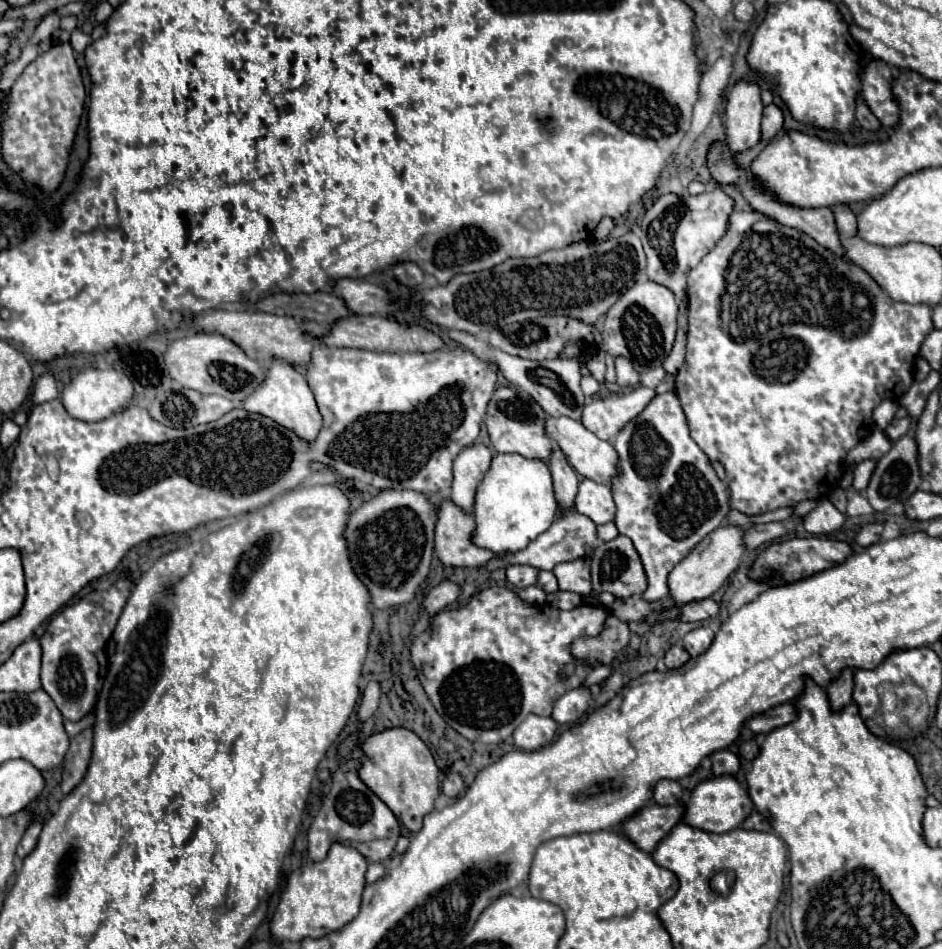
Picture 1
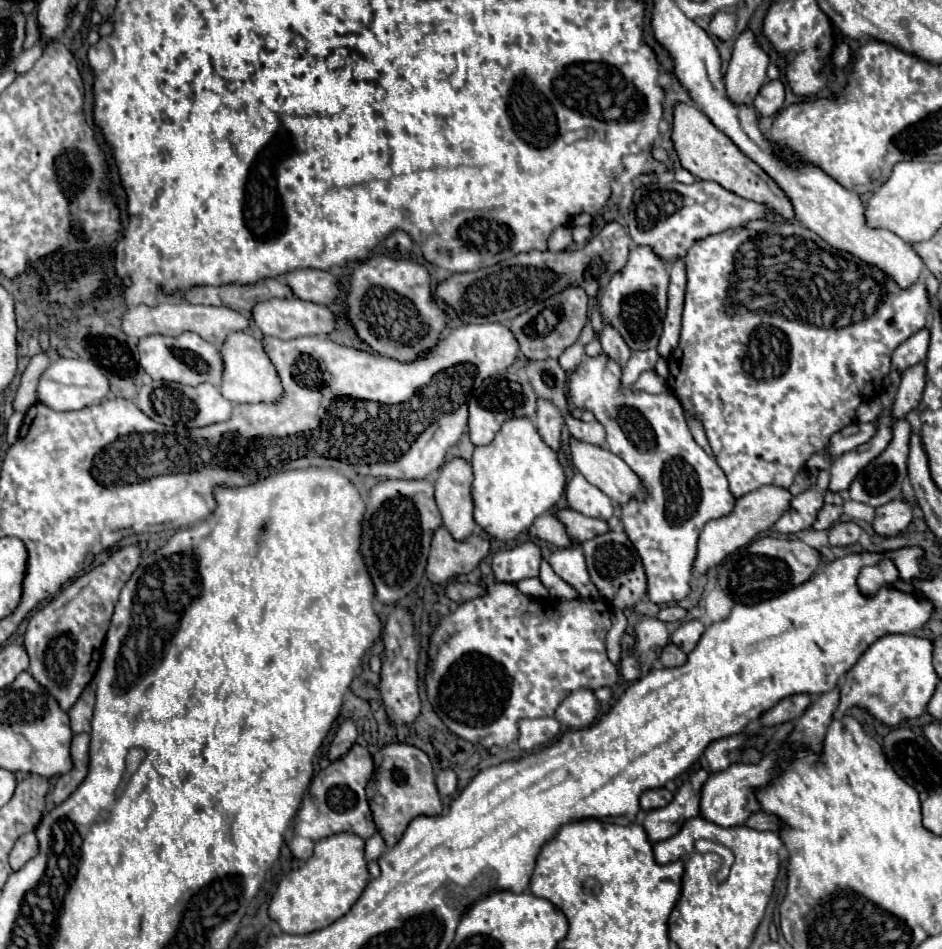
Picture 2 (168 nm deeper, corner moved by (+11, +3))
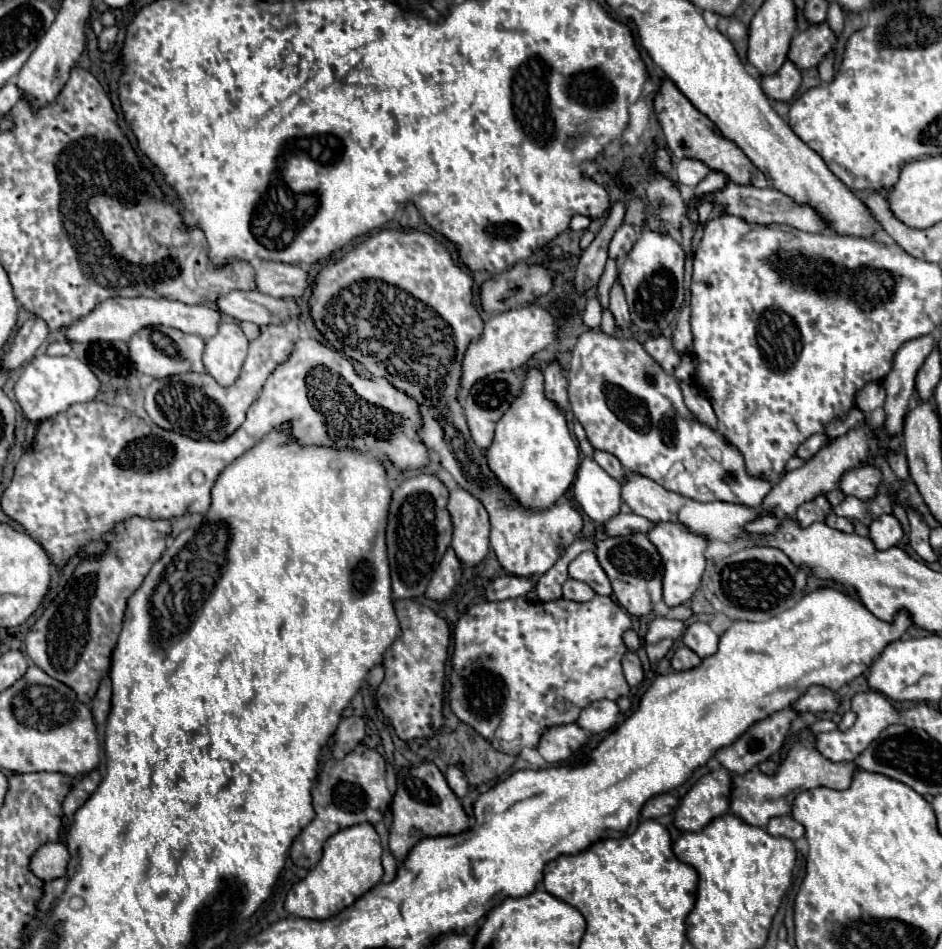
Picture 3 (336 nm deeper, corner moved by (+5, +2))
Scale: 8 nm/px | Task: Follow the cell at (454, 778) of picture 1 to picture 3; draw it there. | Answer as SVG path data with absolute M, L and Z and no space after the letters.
M450 765L448 771L446 771L446 781L450 785L450 789L458 795L458 797L464 797L468 793L468 779L466 775L456 767L456 765Z

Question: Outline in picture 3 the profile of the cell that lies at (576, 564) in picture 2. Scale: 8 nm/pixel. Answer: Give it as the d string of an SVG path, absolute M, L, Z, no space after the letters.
M594 551L580 553L568 567L568 575L572 579L588 583L598 595L612 595L612 585L608 575L604 573L602 565L598 563Z

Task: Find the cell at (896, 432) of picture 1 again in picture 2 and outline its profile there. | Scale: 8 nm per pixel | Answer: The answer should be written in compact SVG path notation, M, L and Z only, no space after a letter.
M854 422L850 426L846 426L840 434L836 434L836 438L832 438L832 446L828 448L830 456L840 456L844 452L850 452L852 448L868 442L874 434L876 434L876 424L862 424L862 422Z

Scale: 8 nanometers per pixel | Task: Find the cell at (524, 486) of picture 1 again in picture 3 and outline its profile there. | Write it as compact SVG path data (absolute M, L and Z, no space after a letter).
M538 367L526 369L526 377L522 381L518 397L510 403L510 409L496 423L496 437L486 451L486 457L490 469L498 475L498 479L502 479L502 483L506 483L506 487L510 487L510 491L514 491L514 495L518 495L518 499L522 499L522 503L526 503L526 507L550 507L550 503L554 503L554 499L560 499L572 485L580 463L578 445L570 435L566 411L546 397L544 375Z

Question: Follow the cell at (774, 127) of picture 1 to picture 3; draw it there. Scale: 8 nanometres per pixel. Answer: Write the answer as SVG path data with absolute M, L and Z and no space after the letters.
M786 59L786 63L774 73L774 75L766 75L760 79L760 85L764 89L764 93L770 99L778 99L778 101L788 101L792 99L792 95L798 91L802 81L800 69Z

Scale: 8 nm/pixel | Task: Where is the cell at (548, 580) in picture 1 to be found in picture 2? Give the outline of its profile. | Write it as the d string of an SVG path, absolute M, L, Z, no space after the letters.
M546 560L540 564L540 576L538 576L538 578L540 578L540 582L548 588L550 596L554 596L554 598L572 600L572 598L578 596L576 590L572 590L572 586L568 586L562 578L558 578L558 576L554 574L554 570L548 566Z

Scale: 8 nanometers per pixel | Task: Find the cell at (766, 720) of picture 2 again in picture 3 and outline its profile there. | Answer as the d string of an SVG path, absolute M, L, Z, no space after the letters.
M816 685L816 687L810 687L806 691L806 695L802 695L794 707L800 711L800 713L806 713L806 711L814 711L814 713L820 713L820 711L836 711L836 707L840 705L840 699L836 697L836 691L828 689L828 687L822 687L822 685Z

